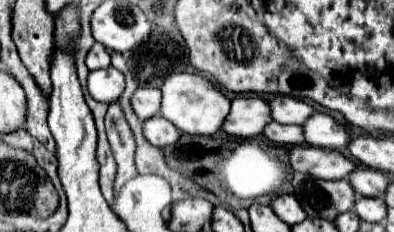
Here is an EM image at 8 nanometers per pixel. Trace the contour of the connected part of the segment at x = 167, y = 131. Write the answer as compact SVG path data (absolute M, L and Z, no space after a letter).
M152 116L144 120L142 134L152 146L158 146L158 148L168 146L170 142L176 142L180 138L180 132L174 130L174 124L166 122L166 118L162 116Z

